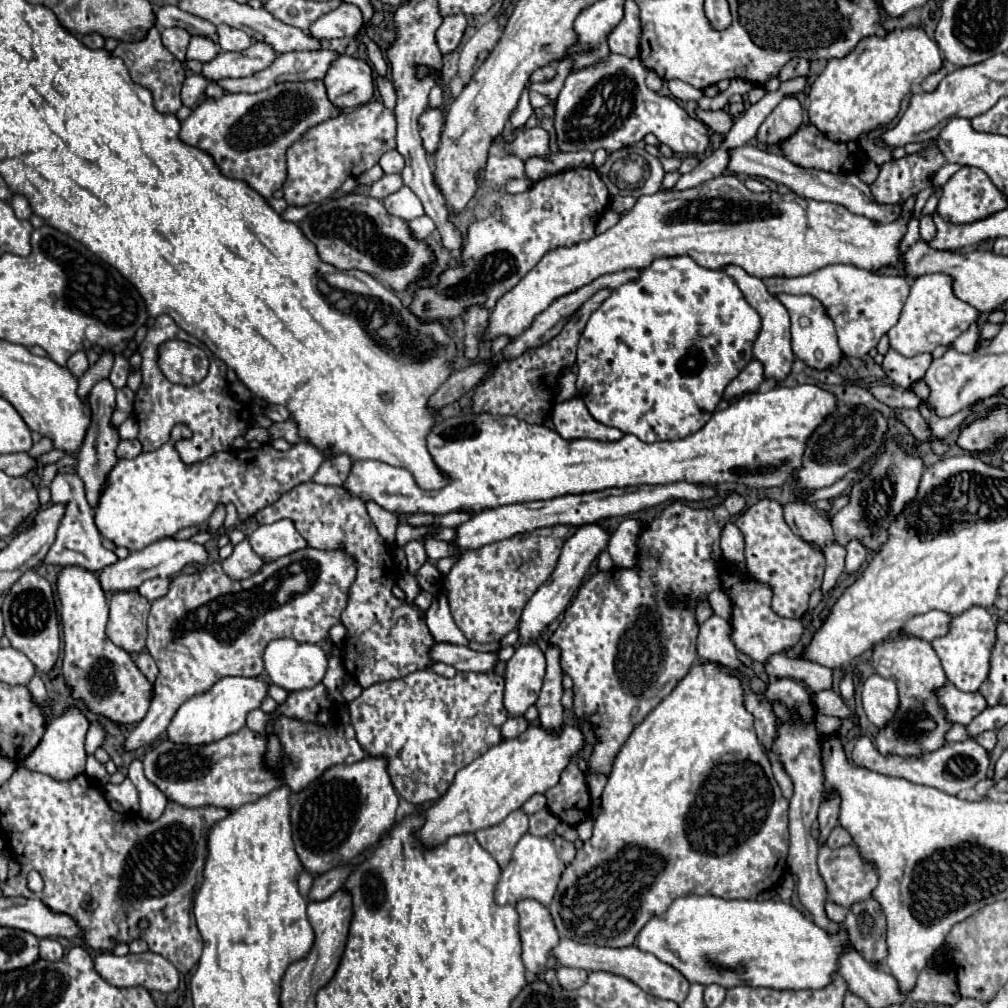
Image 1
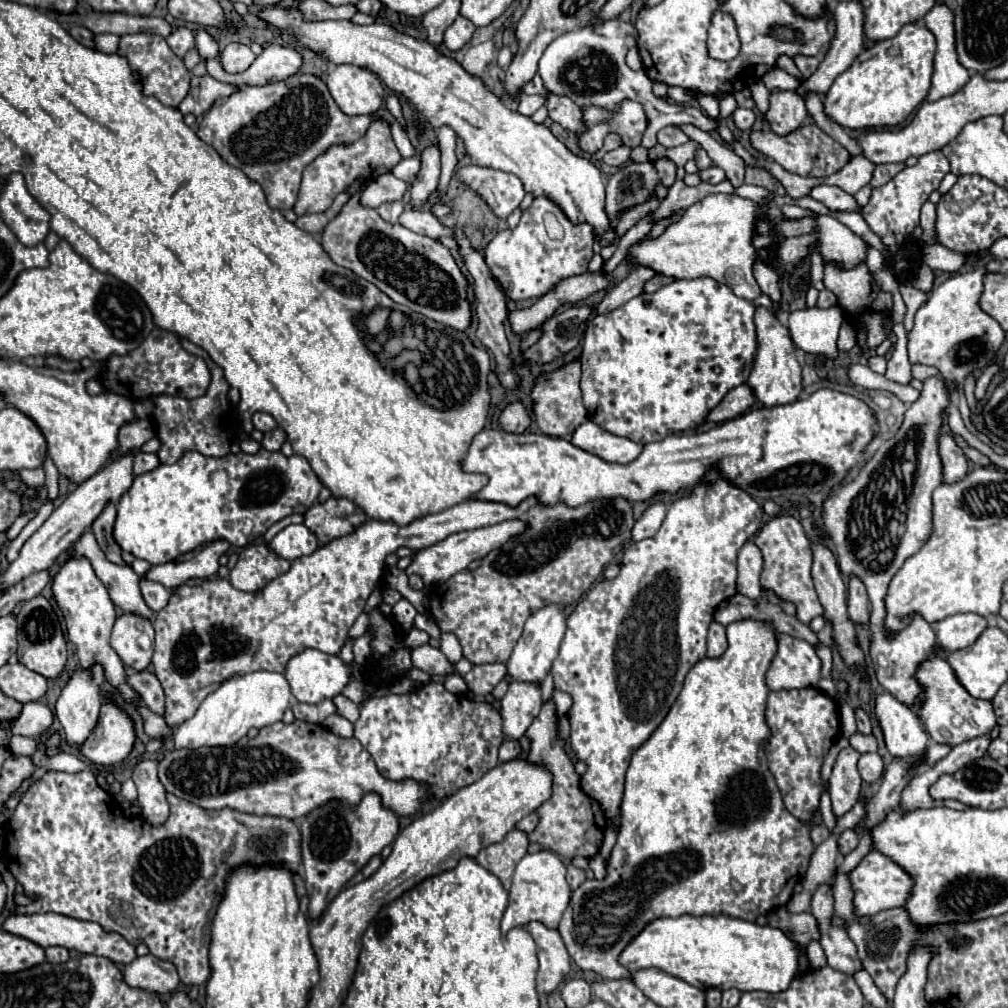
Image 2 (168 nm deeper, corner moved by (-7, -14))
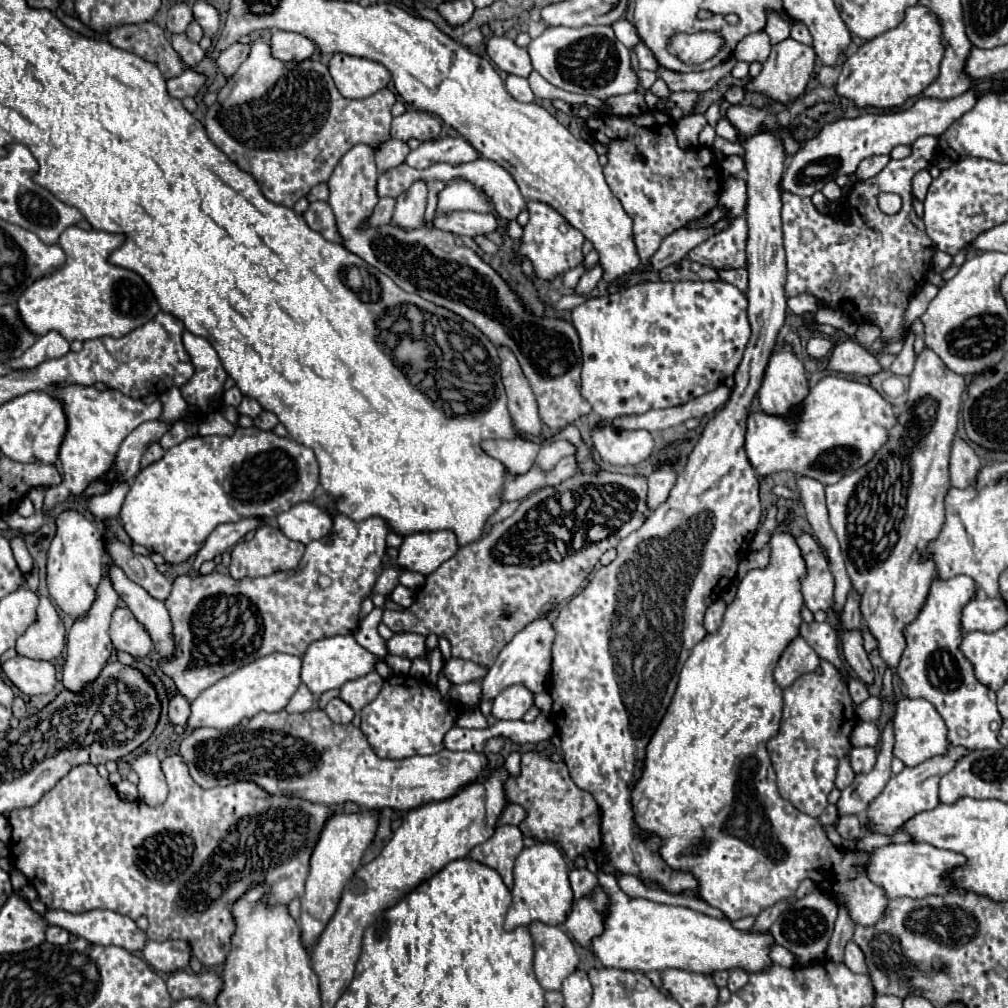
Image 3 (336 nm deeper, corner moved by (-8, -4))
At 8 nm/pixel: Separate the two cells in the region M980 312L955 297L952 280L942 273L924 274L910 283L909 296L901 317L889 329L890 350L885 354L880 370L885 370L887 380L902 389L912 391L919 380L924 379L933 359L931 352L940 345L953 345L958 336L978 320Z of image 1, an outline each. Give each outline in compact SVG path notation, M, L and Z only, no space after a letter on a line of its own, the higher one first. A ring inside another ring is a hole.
M942 273L924 274L911 280L909 296L903 306L901 317L887 332L890 349L909 358L931 353L940 345L952 346L958 336L978 320L979 315L980 312L976 308L955 297L949 276Z
M890 349L884 356L880 370L885 370L887 380L902 389L912 391L915 383L924 379L932 360L934 359L931 353L922 353L907 358Z

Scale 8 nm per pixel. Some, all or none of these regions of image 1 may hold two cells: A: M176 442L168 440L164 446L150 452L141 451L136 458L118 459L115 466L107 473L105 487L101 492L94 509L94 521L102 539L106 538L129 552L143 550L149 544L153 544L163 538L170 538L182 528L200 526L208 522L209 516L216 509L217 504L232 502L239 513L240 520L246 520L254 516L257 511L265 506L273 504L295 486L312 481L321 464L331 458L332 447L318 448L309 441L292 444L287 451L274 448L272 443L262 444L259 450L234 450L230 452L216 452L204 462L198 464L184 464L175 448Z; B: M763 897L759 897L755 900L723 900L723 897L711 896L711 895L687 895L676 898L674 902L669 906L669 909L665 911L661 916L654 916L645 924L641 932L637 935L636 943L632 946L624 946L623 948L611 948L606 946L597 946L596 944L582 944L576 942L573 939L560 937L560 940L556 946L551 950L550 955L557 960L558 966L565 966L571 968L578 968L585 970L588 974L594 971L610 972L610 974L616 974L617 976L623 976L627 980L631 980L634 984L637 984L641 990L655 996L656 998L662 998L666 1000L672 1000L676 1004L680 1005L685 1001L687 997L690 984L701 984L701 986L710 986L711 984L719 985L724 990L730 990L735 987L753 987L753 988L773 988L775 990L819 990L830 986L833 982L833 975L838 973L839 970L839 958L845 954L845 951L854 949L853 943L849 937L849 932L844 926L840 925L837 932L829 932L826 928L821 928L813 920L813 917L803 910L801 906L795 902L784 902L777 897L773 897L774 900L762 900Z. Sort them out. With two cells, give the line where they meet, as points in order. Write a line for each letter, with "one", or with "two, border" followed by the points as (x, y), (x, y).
A: one
B: two, border (634, 944), (672, 965), (690, 983)

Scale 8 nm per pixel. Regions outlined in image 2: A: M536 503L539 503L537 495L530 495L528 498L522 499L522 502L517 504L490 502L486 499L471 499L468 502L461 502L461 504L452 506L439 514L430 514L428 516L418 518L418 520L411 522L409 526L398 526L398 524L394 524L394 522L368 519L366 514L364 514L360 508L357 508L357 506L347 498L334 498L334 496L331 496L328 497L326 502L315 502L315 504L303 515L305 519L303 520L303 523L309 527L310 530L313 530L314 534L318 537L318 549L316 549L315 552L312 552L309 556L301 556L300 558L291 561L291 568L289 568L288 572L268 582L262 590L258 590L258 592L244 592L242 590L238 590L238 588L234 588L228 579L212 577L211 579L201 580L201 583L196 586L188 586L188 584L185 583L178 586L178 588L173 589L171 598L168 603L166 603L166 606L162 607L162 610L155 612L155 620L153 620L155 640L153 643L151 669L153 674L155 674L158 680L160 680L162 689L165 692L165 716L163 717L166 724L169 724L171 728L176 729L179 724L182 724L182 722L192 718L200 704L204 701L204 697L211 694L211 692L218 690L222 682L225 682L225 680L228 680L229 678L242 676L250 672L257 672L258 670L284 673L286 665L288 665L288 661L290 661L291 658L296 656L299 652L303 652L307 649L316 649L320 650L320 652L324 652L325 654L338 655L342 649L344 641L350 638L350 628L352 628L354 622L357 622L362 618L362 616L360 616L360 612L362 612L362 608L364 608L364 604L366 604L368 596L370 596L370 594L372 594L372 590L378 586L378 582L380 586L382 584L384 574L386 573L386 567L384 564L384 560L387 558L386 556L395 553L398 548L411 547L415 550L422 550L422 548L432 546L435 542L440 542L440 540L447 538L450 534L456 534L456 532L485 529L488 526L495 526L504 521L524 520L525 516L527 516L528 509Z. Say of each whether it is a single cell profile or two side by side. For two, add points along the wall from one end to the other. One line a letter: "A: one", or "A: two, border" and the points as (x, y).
A: two, border (368, 520), (358, 523), (344, 535), (334, 537), (319, 546)

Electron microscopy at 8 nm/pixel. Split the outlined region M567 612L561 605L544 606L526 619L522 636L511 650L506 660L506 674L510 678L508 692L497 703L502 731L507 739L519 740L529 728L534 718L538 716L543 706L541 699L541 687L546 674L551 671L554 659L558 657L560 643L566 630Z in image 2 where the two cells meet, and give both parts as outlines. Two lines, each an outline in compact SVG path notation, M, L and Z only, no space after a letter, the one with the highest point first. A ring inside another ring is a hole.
M549 605L526 619L522 636L514 645L505 663L506 674L511 683L517 681L541 685L544 682L546 674L551 671L554 659L558 657L560 643L566 630L566 618L567 612L561 605Z
M514 681L497 703L502 731L507 739L519 740L543 706L540 685Z

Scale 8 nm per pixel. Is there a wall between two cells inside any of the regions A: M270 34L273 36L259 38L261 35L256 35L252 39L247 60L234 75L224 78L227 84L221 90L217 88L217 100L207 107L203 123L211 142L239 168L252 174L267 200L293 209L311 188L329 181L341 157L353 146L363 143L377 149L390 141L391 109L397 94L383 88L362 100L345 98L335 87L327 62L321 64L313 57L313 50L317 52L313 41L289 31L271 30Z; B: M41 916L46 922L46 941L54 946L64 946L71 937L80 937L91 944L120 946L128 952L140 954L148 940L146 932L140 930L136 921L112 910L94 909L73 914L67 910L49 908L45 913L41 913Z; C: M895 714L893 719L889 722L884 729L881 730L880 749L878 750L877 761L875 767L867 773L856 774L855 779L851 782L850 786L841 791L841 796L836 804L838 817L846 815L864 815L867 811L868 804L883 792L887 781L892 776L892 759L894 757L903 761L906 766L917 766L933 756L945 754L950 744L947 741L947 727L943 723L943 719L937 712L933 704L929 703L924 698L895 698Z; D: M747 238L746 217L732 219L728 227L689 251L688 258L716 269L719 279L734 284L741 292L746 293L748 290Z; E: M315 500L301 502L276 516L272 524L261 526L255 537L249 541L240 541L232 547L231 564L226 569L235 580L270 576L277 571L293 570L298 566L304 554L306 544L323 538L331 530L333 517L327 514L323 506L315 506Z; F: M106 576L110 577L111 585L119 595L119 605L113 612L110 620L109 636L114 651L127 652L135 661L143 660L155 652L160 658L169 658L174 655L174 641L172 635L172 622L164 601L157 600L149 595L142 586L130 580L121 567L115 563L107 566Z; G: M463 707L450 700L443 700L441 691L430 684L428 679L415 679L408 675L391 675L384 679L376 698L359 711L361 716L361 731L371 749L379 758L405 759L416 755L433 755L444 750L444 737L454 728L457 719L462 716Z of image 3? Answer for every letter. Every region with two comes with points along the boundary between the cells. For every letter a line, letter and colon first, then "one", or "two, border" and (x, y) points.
A: two, border (268, 38), (267, 42), (270, 53), (277, 59), (286, 61), (313, 57)
B: two, border (46, 927), (49, 925), (63, 927), (72, 936)
C: two, border (891, 722), (893, 732), (891, 752), (894, 756)
D: two, border (745, 267), (723, 267), (716, 269)
E: two, border (274, 521), (284, 535), (305, 545)
F: two, border (122, 605), (134, 615), (146, 630), (152, 641), (154, 651)
G: one

